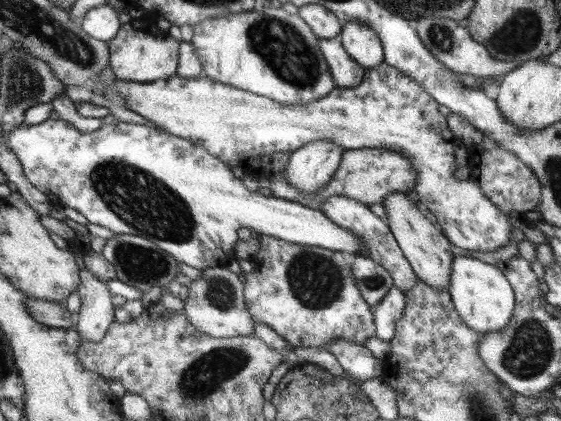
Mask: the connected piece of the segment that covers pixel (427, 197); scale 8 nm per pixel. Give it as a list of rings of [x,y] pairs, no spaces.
[[[382,63],[370,70],[366,70],[366,75],[364,75],[363,80],[354,87],[340,87],[336,86],[328,95],[311,101],[310,103],[294,103],[292,105],[282,105],[281,103],[275,102],[272,99],[268,99],[264,96],[259,96],[243,89],[236,89],[230,84],[218,83],[208,77],[196,77],[196,79],[186,79],[186,77],[178,77],[174,75],[170,79],[162,79],[156,82],[150,83],[138,83],[132,81],[122,81],[122,79],[116,79],[113,85],[111,86],[111,91],[116,93],[113,98],[120,96],[126,108],[138,115],[142,115],[154,123],[156,127],[162,127],[165,132],[169,132],[171,135],[189,140],[190,143],[197,144],[198,146],[205,148],[206,151],[212,152],[218,159],[225,161],[231,168],[233,167],[243,167],[249,168],[251,162],[258,158],[260,155],[270,155],[276,154],[278,151],[296,151],[299,148],[304,147],[304,145],[310,142],[332,142],[336,146],[343,147],[346,149],[364,149],[364,148],[382,148],[392,151],[397,151],[403,156],[408,156],[412,165],[417,171],[417,182],[415,183],[415,191],[412,193],[416,197],[418,196],[421,201],[421,206],[426,206],[437,219],[438,227],[444,232],[444,235],[449,239],[449,242],[452,246],[461,247],[462,249],[468,249],[470,251],[482,251],[482,253],[488,253],[488,251],[496,251],[498,248],[507,245],[510,241],[511,234],[510,231],[513,231],[513,227],[509,224],[510,215],[500,211],[490,199],[488,199],[483,191],[480,189],[479,183],[477,180],[456,180],[454,178],[454,171],[458,168],[455,162],[455,149],[457,148],[459,142],[451,136],[450,129],[446,122],[447,115],[442,114],[438,110],[439,103],[430,97],[421,88],[421,85],[414,81],[413,79],[408,78],[406,74],[400,72],[398,69]]]

